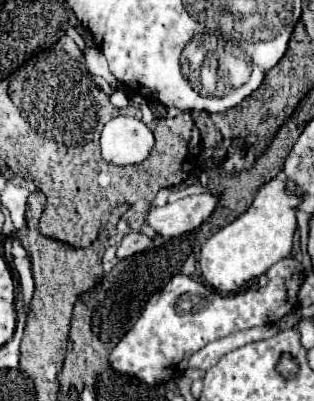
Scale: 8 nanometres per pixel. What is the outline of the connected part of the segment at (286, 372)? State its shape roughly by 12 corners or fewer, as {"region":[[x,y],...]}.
{"region":[[289,354],[279,358],[277,372],[283,378],[293,378],[297,374],[297,362]]}

